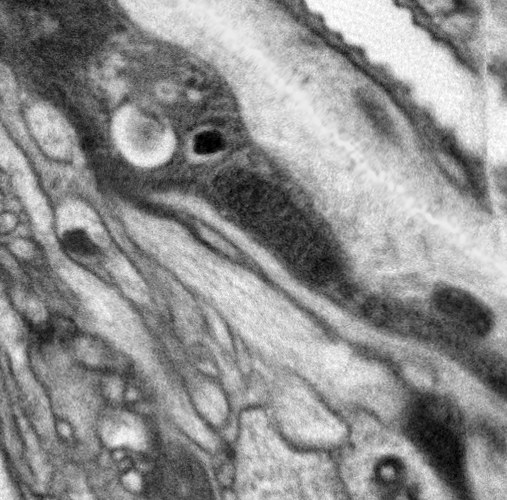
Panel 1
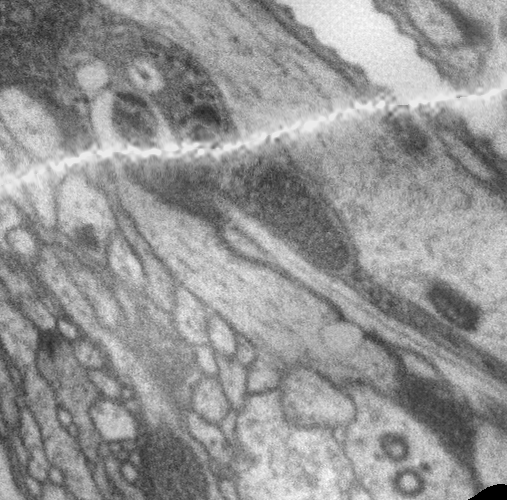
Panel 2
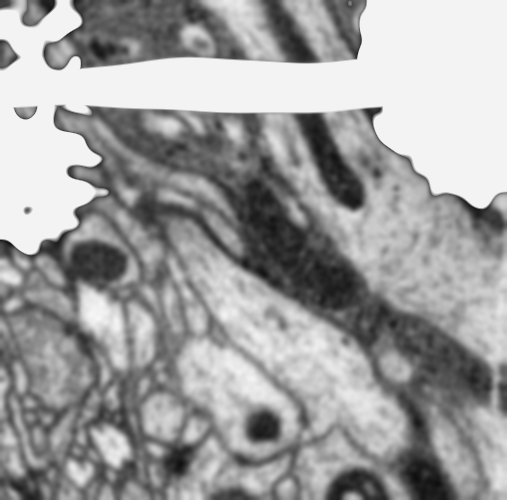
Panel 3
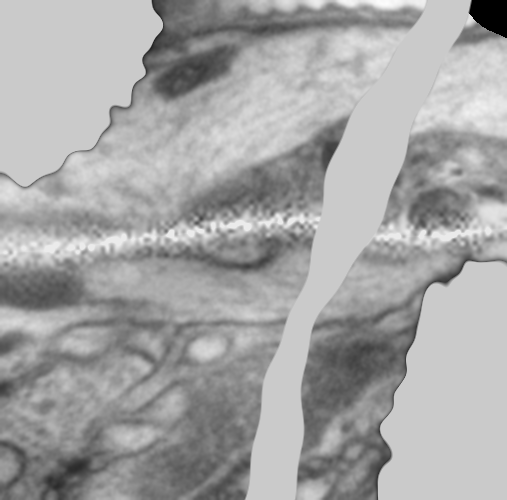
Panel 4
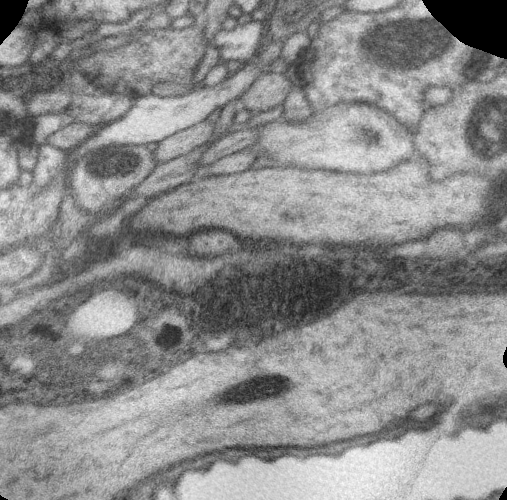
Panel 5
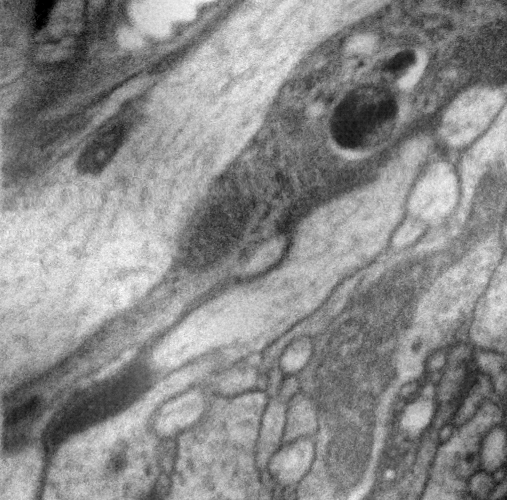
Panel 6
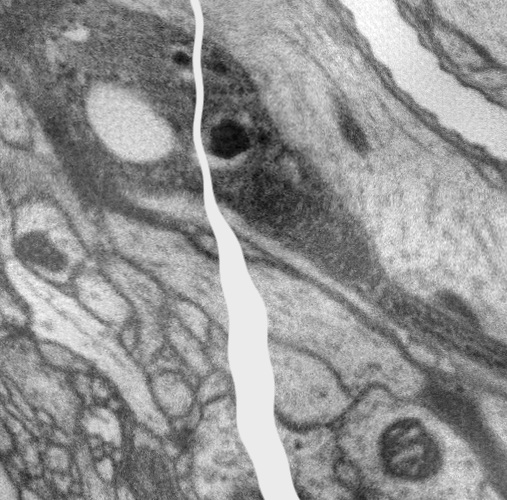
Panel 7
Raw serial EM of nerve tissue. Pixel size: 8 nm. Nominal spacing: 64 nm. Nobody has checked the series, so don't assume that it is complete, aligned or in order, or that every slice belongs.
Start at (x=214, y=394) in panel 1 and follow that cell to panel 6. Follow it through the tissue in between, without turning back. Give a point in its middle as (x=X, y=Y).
(x=301, y=421)

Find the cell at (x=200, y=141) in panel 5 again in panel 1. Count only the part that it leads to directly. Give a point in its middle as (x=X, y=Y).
(x=133, y=285)

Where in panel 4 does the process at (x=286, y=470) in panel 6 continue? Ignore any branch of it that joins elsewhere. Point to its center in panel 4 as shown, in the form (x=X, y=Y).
(x=118, y=438)

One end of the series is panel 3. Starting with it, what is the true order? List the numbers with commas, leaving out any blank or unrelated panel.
3, 5, 7, 1, 2, 4, 6

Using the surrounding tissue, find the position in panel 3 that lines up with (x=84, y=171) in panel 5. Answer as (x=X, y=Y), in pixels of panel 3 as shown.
(x=70, y=240)

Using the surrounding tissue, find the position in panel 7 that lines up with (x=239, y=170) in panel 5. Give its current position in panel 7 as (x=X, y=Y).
(x=200, y=308)

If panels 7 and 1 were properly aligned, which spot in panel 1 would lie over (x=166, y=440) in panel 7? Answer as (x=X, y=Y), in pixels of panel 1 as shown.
(x=205, y=448)

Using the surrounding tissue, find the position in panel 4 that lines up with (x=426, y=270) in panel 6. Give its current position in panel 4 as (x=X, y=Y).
(x=392, y=361)

